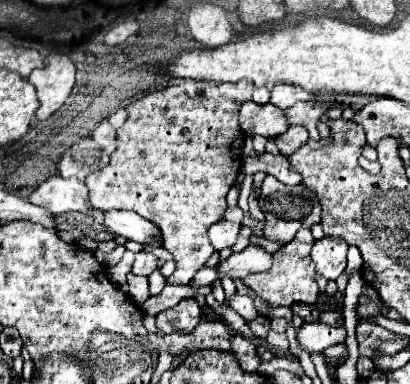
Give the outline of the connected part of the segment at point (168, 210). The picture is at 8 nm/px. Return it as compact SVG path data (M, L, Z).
M184 81L182 85L174 85L174 87L166 87L166 89L160 89L160 91L150 91L148 95L140 97L140 99L134 99L130 101L124 109L128 111L128 119L124 121L124 125L118 129L116 133L116 151L110 155L110 163L102 169L98 169L96 173L92 173L88 179L86 179L86 185L88 185L88 191L90 191L90 203L96 207L96 209L102 209L102 211L112 211L112 209L128 209L128 211L136 211L138 215L146 217L148 221L152 223L158 223L158 227L162 229L162 237L164 237L164 247L172 253L172 257L176 259L176 271L168 277L168 283L170 285L188 285L190 279L196 275L196 271L200 271L206 263L206 259L214 253L214 247L210 245L210 239L208 239L208 227L216 221L222 219L224 211L228 209L228 203L226 203L226 195L230 191L230 187L236 183L236 177L240 173L240 167L242 167L242 145L244 145L244 133L240 129L240 123L238 123L238 113L240 113L240 107L242 103L250 101L252 99L252 89L254 89L254 83L252 81L236 81L236 83L206 83L206 81Z

